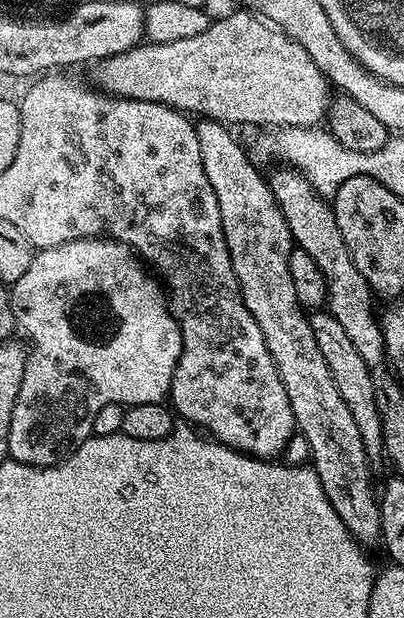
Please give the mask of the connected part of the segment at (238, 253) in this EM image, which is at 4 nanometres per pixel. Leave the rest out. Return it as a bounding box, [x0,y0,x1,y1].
[195,118,382,545]

